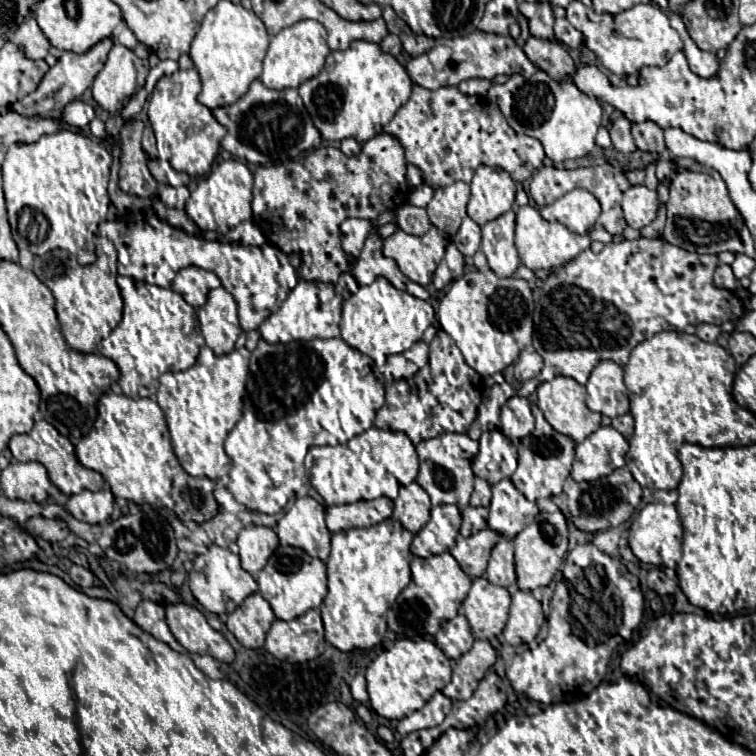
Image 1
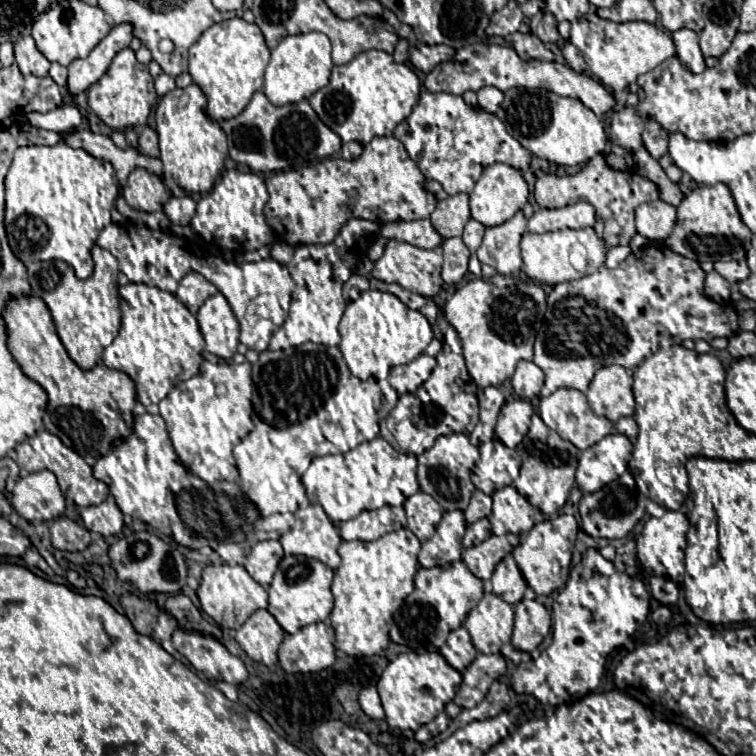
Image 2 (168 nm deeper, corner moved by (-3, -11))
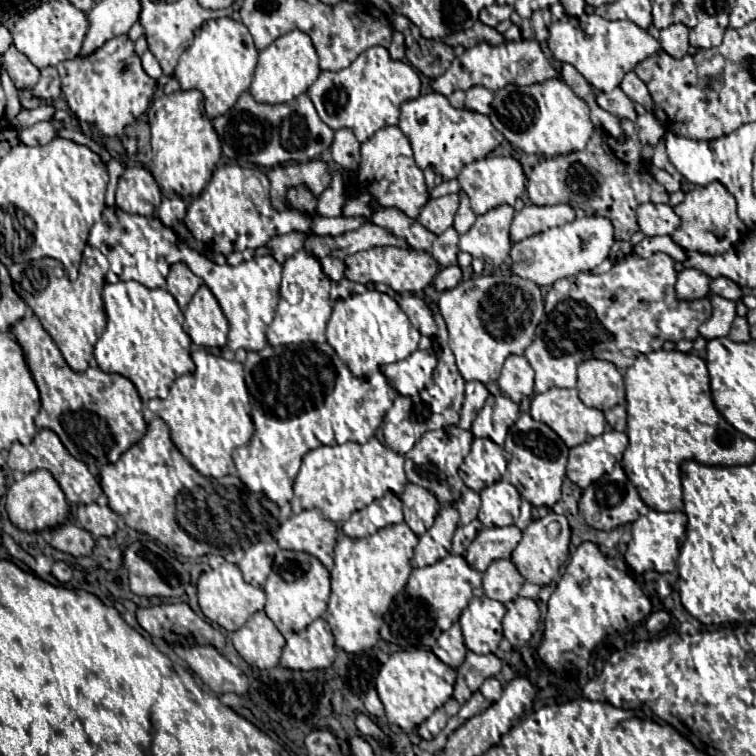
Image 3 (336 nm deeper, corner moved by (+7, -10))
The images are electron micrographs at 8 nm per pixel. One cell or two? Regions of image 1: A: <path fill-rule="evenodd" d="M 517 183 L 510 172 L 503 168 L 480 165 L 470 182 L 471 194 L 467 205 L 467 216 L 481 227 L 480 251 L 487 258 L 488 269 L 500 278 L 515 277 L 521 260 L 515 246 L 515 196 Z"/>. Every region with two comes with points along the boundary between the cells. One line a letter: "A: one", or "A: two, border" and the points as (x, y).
A: two, border (514, 208), (497, 216), (480, 226)

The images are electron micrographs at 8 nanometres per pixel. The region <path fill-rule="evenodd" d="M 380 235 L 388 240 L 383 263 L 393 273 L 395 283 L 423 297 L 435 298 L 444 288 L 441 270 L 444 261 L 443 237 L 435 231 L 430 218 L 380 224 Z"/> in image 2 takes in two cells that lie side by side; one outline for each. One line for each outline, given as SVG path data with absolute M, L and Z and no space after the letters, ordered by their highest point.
M430 218L380 224L380 235L387 240L404 241L404 243L423 249L441 246L444 241L433 228Z
M394 239L386 245L383 263L393 273L395 283L423 297L435 298L443 290L441 246L423 249Z

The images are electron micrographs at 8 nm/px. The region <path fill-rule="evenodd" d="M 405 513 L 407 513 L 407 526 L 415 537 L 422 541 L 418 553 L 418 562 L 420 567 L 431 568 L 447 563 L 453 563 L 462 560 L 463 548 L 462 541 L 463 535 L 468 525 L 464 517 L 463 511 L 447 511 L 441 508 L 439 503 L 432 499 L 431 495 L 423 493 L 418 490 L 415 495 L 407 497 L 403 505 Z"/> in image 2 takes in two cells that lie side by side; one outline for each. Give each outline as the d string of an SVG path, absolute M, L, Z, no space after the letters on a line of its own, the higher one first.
M418 490L415 495L407 497L403 507L407 513L406 529L415 534L419 541L423 542L434 535L444 509L431 495Z
M463 511L443 512L434 535L421 543L418 553L420 567L430 569L462 560L461 539L467 525Z

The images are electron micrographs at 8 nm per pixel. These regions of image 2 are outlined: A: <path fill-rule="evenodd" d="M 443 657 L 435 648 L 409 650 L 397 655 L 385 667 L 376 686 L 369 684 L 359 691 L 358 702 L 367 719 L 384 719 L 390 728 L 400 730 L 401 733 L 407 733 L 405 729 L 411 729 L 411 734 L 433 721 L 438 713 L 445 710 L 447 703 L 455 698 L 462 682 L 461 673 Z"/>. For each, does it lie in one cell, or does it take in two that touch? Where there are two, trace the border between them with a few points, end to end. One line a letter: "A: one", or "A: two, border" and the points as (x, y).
A: two, border (376, 686), (380, 702), (384, 718)

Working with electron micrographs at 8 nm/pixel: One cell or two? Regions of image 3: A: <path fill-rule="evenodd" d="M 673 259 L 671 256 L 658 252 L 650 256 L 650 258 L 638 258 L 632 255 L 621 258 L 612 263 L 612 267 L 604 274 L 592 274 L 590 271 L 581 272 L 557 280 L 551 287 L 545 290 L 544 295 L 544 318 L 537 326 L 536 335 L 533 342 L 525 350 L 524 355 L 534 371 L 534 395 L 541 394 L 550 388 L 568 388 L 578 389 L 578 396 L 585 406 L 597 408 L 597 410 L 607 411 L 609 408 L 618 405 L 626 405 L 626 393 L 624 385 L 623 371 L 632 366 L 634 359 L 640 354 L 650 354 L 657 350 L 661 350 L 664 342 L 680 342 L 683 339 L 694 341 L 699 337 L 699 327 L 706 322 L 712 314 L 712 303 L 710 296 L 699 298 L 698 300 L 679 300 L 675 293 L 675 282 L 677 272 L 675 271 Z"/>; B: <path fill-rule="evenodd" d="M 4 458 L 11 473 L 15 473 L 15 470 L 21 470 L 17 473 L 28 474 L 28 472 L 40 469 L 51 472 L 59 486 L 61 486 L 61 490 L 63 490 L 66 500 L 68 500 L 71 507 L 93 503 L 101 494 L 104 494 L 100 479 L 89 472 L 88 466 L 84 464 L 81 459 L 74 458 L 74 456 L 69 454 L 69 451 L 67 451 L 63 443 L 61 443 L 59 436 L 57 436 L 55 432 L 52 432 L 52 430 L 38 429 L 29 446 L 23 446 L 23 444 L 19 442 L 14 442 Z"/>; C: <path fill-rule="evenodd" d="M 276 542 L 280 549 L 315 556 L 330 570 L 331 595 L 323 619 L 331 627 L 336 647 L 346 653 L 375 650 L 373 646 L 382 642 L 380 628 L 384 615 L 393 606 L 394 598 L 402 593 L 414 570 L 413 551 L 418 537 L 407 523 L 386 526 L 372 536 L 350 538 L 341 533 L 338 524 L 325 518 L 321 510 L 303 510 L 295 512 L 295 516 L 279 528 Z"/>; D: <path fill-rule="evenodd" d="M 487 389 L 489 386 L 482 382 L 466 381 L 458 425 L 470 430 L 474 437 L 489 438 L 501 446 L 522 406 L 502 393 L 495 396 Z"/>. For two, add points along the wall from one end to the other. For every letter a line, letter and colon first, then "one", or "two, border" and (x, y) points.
A: two, border (622, 372), (611, 361), (592, 356), (585, 359), (577, 367), (576, 388)
B: one
C: two, border (341, 533), (337, 537), (333, 548), (333, 564), (330, 571)
D: two, border (492, 393), (484, 400), (484, 403), (477, 411), (470, 429)

